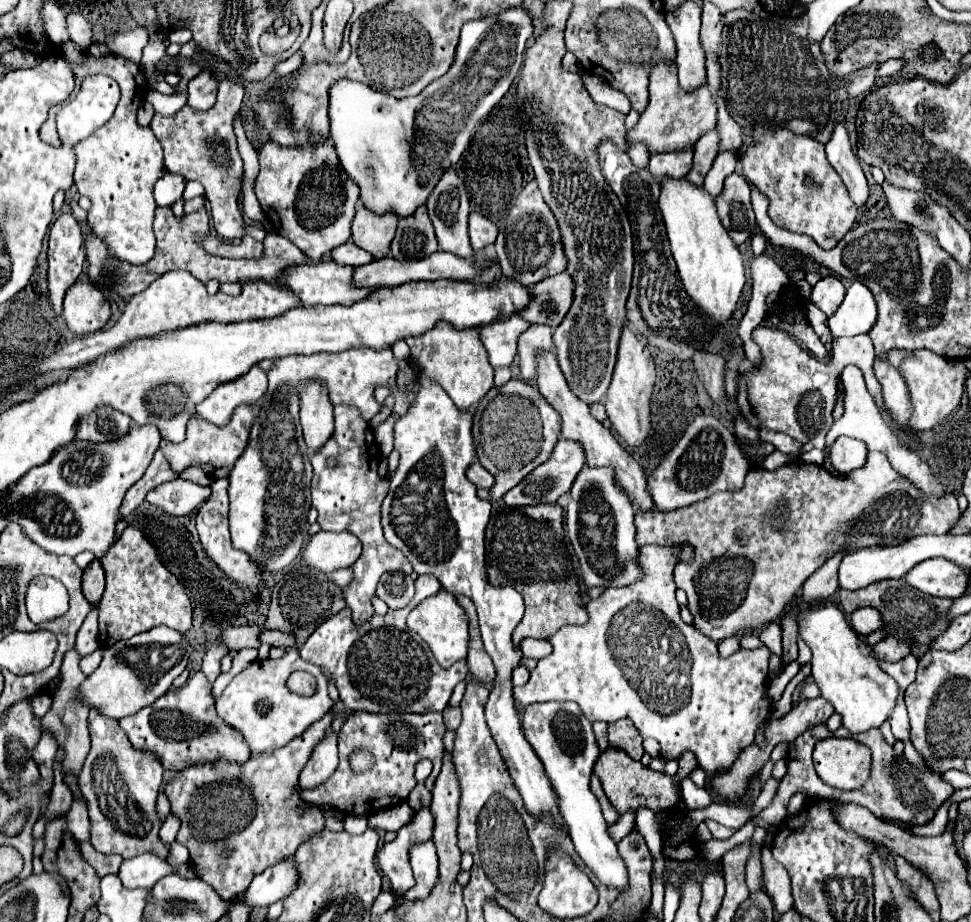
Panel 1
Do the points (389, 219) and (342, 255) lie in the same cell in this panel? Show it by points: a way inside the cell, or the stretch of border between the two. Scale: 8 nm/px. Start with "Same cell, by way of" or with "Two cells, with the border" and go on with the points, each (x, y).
Two cells, with the border (351, 239), (358, 246), (360, 246), (360, 248), (363, 248), (364, 250), (367, 250), (370, 254), (372, 254), (372, 256), (374, 256), (375, 259)

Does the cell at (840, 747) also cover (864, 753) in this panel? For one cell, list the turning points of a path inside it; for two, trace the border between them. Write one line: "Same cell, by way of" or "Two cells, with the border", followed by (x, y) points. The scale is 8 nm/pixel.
Same cell, by way of (852, 748)

